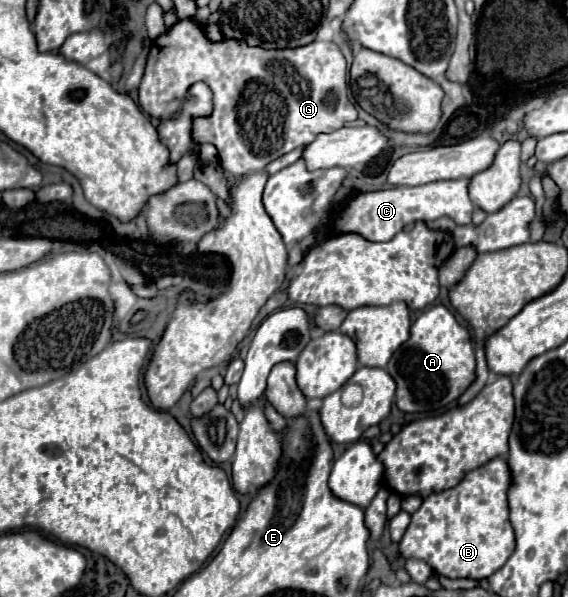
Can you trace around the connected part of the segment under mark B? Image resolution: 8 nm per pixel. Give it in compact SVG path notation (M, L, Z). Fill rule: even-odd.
M495 458L471 470L459 486L427 496L421 508L411 514L411 524L403 536L405 542L403 538L399 542L399 558L423 560L445 578L489 578L515 550L507 488L507 464L503 458Z

